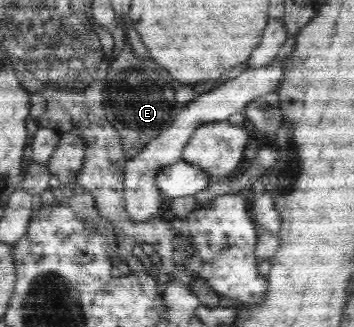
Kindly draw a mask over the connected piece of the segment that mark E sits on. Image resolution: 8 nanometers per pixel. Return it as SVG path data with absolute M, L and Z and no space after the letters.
M123 29L112 32L114 52L109 69L107 69L102 98L108 121L112 121L112 125L115 125L115 128L119 130L120 137L122 137L126 160L134 159L148 141L155 138L171 124L171 121L187 103L194 101L198 95L238 77L244 71L244 66L247 68L246 62L226 71L220 79L215 81L206 81L206 83L200 83L196 87L180 85L176 79L172 79L168 75L166 69L162 69L152 59L136 59L138 55L132 55L130 51L126 51L128 47L124 42L125 34L126 31Z

